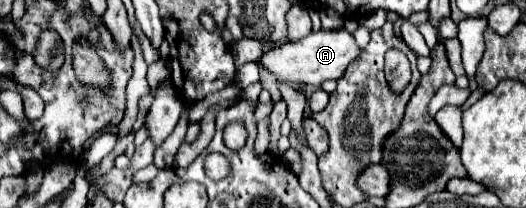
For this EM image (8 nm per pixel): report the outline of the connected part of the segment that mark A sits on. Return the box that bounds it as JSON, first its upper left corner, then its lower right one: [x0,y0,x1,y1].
[259,28,361,88]

